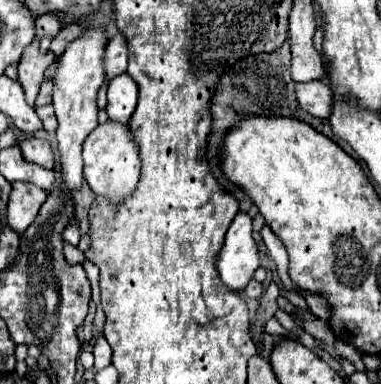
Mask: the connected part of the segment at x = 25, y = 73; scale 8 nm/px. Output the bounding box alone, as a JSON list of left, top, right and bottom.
[19,41,55,106]

